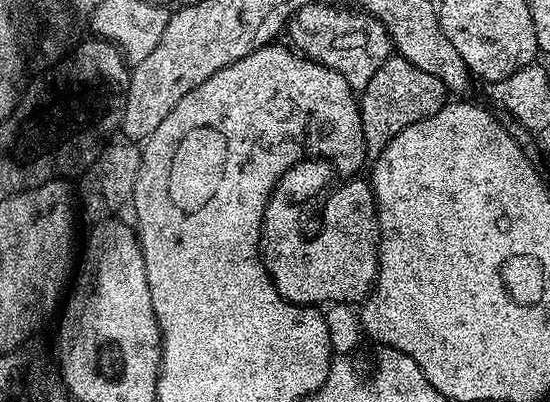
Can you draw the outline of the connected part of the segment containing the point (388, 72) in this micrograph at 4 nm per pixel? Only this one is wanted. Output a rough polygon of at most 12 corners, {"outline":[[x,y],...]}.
{"outline":[[393,56],[358,101],[369,155],[446,105],[438,76]]}

